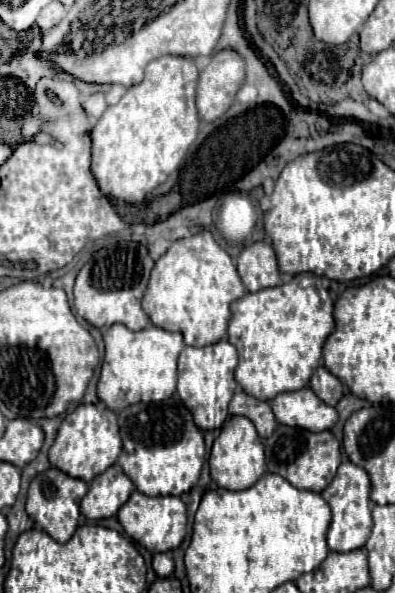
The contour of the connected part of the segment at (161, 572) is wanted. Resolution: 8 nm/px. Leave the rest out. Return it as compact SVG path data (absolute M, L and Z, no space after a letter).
M156 553L152 559L152 567L158 573L158 577L170 577L174 571L174 561L166 553Z

